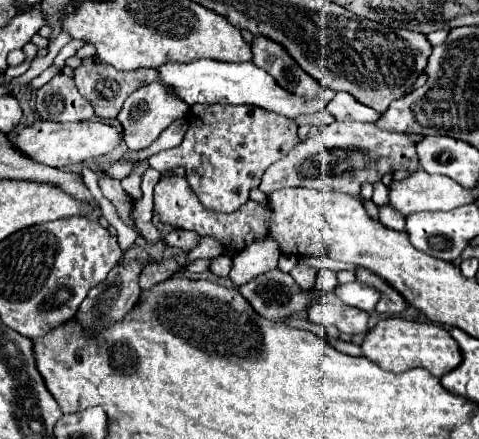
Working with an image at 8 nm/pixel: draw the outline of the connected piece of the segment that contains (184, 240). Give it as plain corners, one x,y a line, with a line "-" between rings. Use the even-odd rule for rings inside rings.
171,230
167,236
165,236
165,242
169,246
175,246
175,248
181,248
181,250
191,250
195,244
197,244
199,236
189,232
189,230

